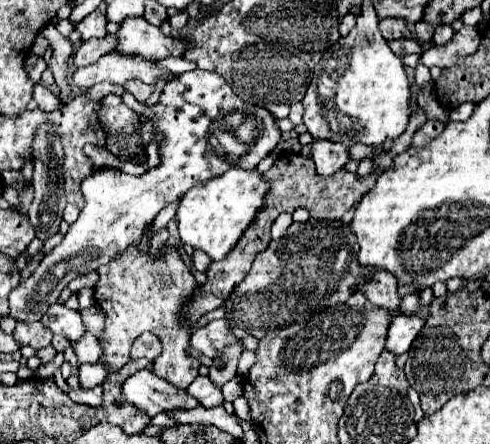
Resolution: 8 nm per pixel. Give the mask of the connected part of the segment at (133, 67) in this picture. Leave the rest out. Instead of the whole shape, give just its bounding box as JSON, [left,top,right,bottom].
[73,53,175,89]

